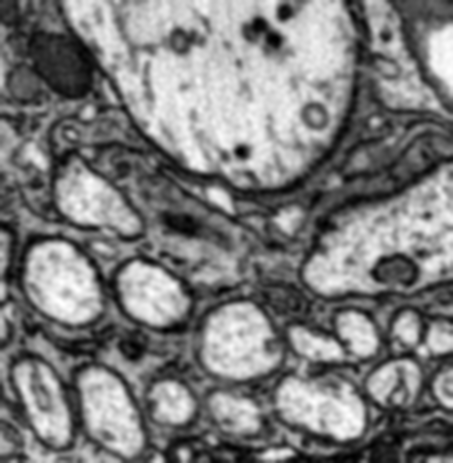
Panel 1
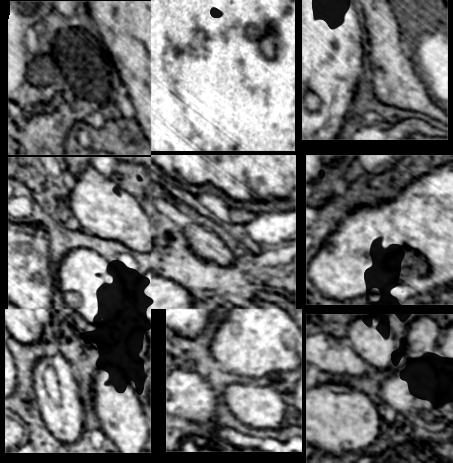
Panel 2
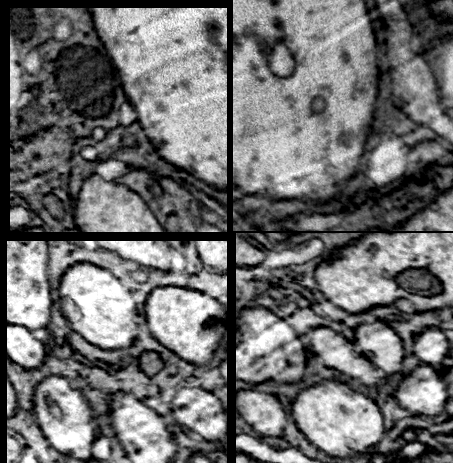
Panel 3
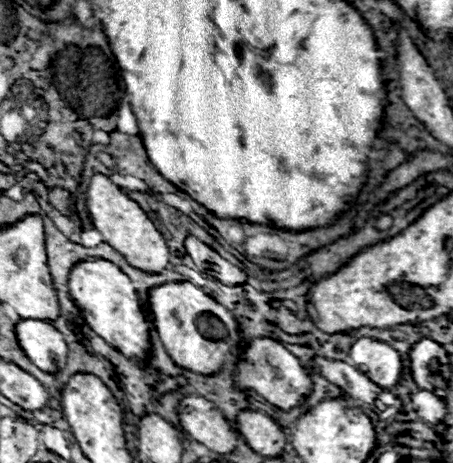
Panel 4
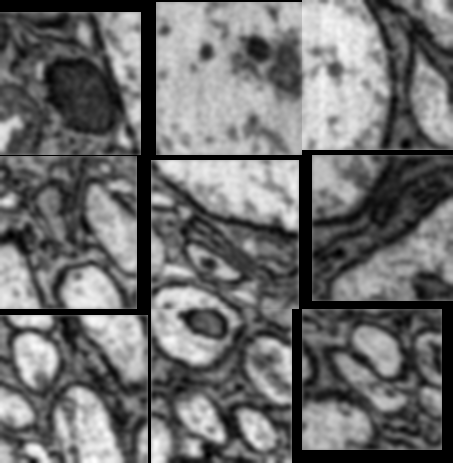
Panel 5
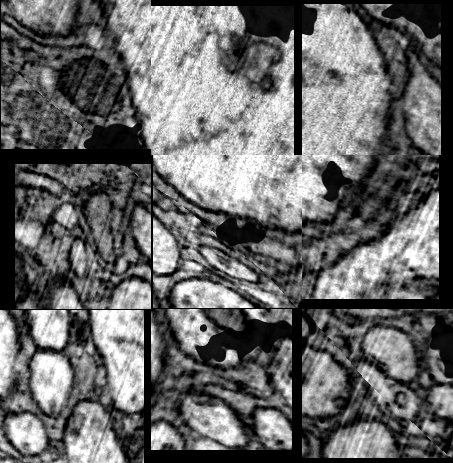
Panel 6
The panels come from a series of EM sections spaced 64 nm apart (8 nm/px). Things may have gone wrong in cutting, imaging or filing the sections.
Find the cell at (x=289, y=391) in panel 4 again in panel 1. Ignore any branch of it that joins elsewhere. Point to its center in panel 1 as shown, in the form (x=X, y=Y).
(x=238, y=341)

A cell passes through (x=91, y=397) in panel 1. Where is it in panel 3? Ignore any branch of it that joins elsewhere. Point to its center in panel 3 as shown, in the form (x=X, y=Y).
(x=150, y=443)

